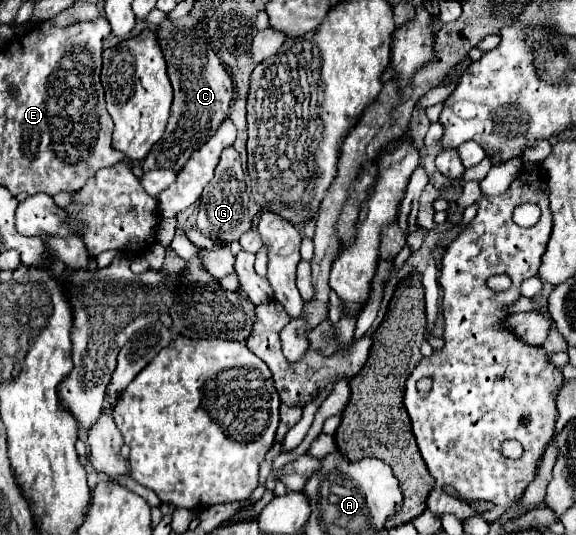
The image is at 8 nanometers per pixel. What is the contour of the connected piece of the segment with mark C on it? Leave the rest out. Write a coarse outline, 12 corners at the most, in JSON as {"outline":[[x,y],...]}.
{"outline":[[156,28],[174,102],[142,162],[182,170],[230,116],[234,82],[202,30]]}

